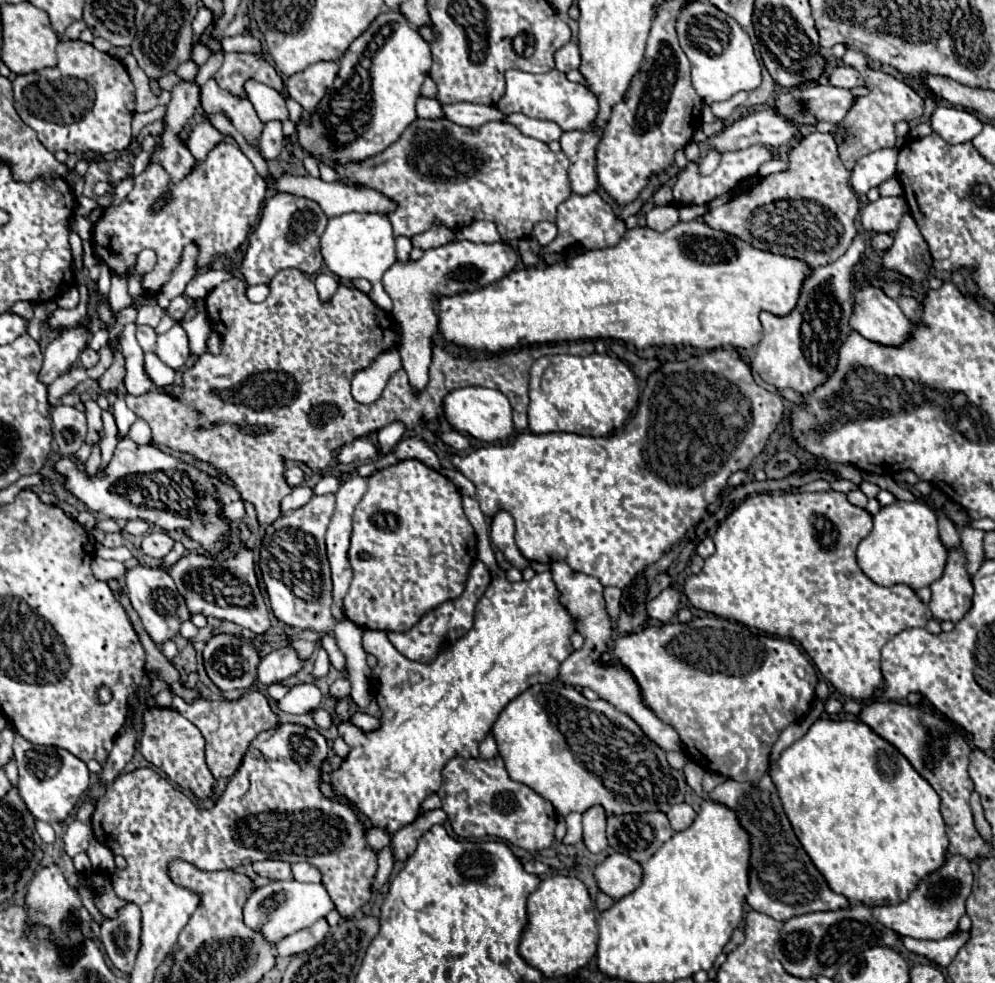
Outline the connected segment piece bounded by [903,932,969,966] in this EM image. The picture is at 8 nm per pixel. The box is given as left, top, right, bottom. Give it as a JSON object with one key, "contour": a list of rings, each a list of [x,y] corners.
{"contour":[[[957,932],[943,940],[915,940],[915,938],[903,938],[903,944],[907,950],[927,956],[929,960],[937,962],[939,966],[949,966],[949,962],[957,956],[957,952],[967,944],[969,932]]]}

